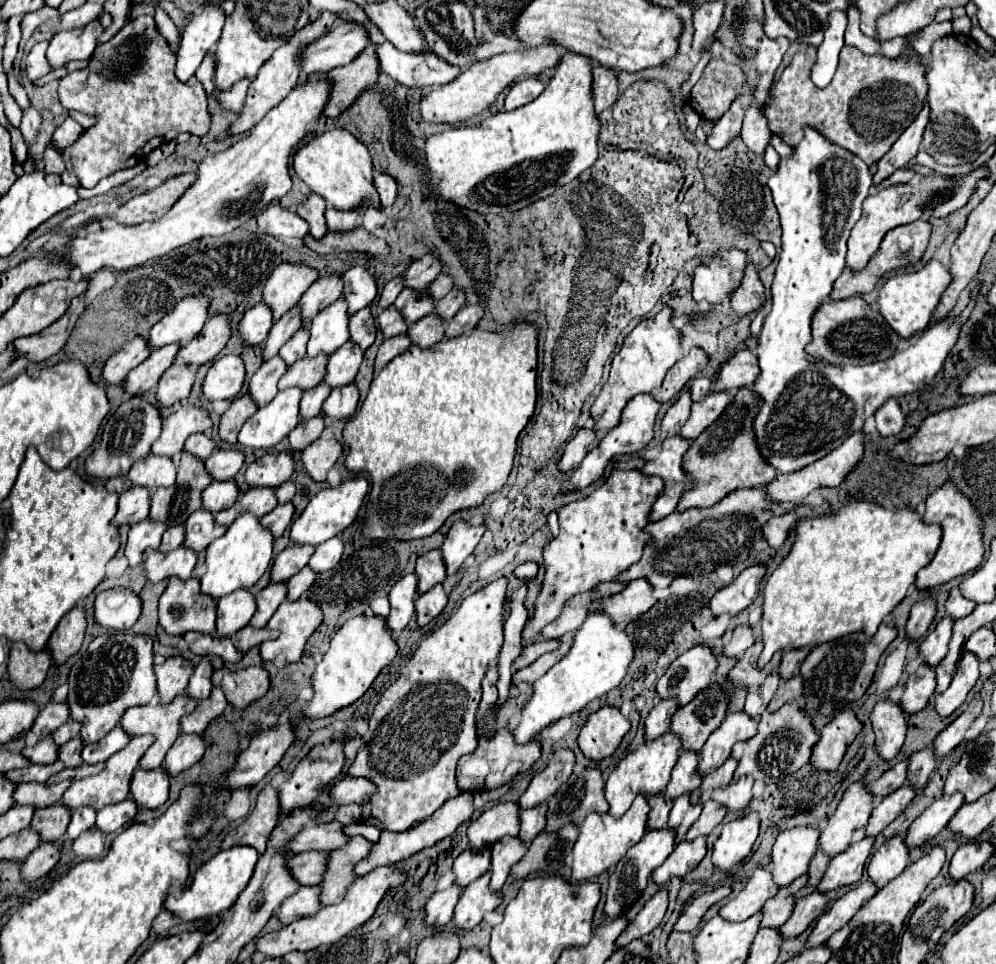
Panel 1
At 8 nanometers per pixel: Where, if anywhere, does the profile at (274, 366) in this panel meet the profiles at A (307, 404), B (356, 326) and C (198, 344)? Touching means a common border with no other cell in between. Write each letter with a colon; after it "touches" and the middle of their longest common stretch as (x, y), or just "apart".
A: apart
B: apart
C: apart

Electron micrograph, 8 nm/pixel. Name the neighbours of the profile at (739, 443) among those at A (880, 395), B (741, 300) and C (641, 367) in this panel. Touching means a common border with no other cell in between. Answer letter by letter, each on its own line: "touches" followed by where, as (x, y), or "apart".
A: touches (755, 433)
B: apart
C: apart

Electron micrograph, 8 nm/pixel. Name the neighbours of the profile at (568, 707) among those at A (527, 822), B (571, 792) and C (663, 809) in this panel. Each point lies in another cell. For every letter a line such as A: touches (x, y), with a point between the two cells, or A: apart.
A: apart
B: apart
C: apart

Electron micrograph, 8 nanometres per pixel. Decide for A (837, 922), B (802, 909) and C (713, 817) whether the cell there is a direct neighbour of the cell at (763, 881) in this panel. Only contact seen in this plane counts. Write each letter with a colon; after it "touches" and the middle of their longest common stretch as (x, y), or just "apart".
A: apart
B: apart
C: apart

